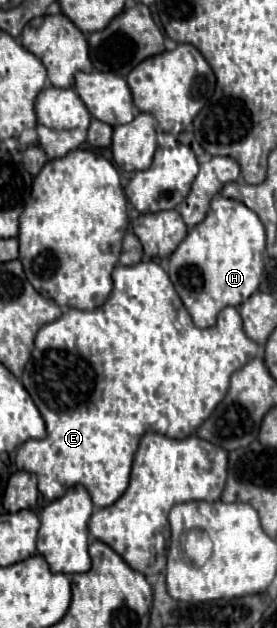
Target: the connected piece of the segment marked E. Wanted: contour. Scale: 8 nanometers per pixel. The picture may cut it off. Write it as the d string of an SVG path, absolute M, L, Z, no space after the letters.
M140 262L136 266L116 266L114 272L112 272L112 280L114 280L114 288L112 288L108 300L104 302L104 306L100 306L100 308L96 308L92 312L82 312L82 310L76 310L76 308L70 308L58 320L54 320L54 322L42 326L38 330L36 342L34 342L34 352L32 352L28 364L26 364L24 374L22 374L22 384L28 390L28 394L32 396L34 404L38 406L38 410L40 410L44 422L46 422L48 436L42 438L42 440L28 440L28 442L24 442L18 448L18 452L16 452L16 466L18 466L18 470L32 472L32 474L38 476L38 490L42 492L42 496L46 500L56 500L56 498L60 498L66 492L68 486L82 484L88 490L88 494L92 496L92 502L98 508L114 504L122 496L126 486L128 486L132 458L134 458L134 452L138 448L140 438L146 432L150 432L150 430L152 432L160 432L160 434L164 434L168 438L186 438L186 436L194 434L198 430L198 426L214 412L214 408L226 396L228 386L230 386L230 376L258 354L258 344L252 342L244 334L244 330L242 330L242 318L240 318L238 310L232 308L232 306L224 308L218 314L218 322L216 322L214 328L206 328L206 330L196 328L192 318L190 318L190 314L186 312L180 296L176 294L168 274L156 262Z

